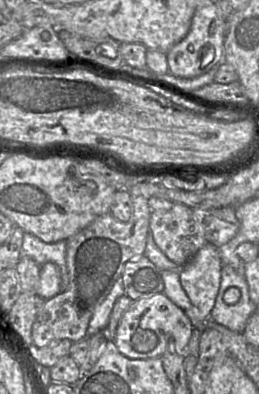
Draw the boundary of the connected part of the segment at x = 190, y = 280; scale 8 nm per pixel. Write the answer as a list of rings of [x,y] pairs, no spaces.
[[[206,243],[178,271],[183,290],[206,320],[210,317],[219,293],[222,265],[218,249]]]

